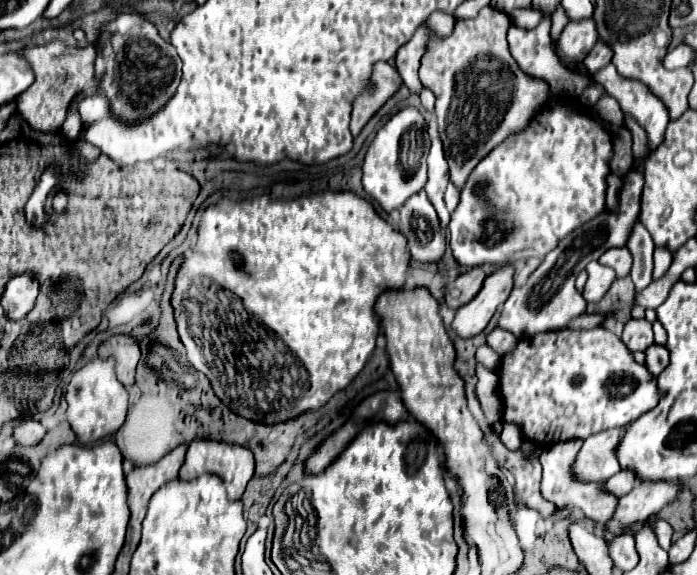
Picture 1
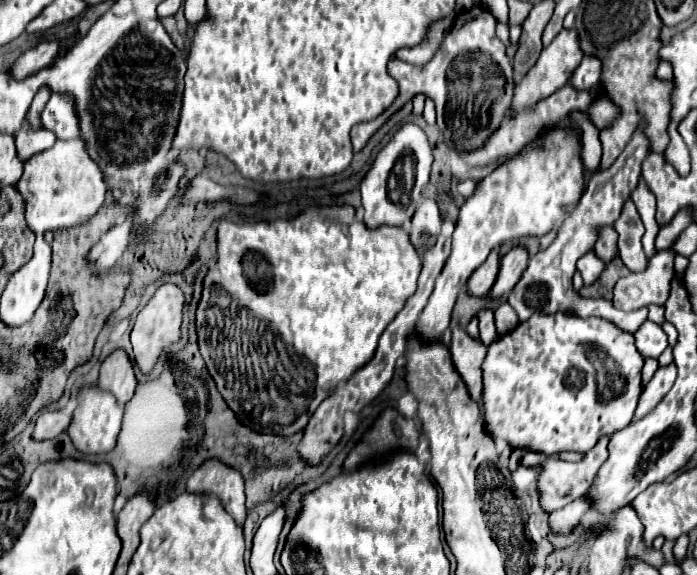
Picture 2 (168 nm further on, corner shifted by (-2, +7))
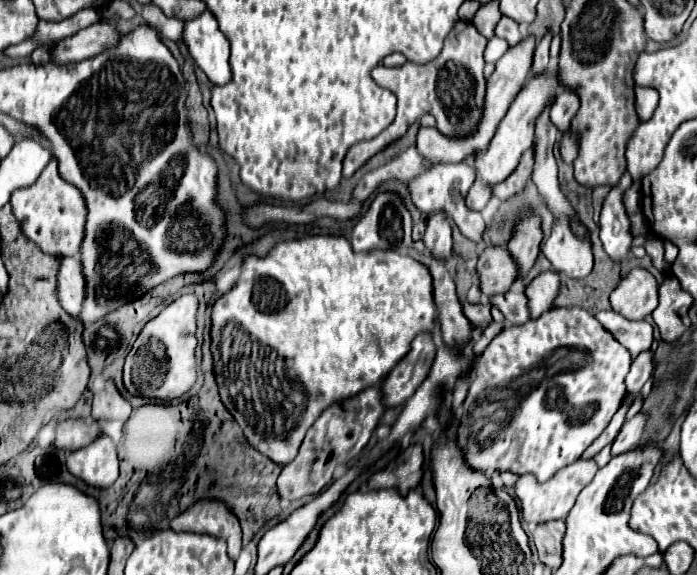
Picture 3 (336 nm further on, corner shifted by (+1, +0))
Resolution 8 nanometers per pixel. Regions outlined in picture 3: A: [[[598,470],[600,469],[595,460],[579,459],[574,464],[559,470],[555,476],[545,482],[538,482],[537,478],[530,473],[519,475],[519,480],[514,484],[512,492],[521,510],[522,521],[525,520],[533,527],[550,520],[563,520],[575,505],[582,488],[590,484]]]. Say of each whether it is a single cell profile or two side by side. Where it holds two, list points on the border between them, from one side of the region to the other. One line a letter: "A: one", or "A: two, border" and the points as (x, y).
A: one

